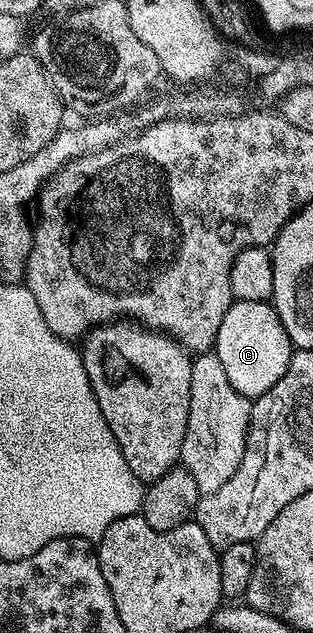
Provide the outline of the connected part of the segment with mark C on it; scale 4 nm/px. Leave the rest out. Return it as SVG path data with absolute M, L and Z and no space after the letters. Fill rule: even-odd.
M232 301L229 312L225 312L225 320L221 320L221 328L217 328L217 340L213 353L225 367L225 376L229 376L229 384L241 392L248 400L254 400L281 376L285 376L285 368L289 368L289 360L293 353L291 337L285 332L281 320L277 316L271 302Z

